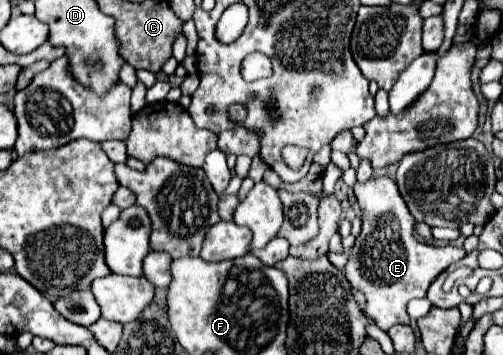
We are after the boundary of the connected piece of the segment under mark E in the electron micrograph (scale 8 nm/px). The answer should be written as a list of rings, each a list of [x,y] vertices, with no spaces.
[[[387,176],[357,182],[353,186],[357,202],[361,206],[363,228],[349,252],[345,276],[351,286],[365,294],[365,314],[381,328],[389,330],[395,324],[409,324],[407,302],[413,298],[425,298],[429,284],[453,262],[465,256],[463,248],[453,244],[429,246],[413,236],[413,216],[409,214],[395,182]]]

